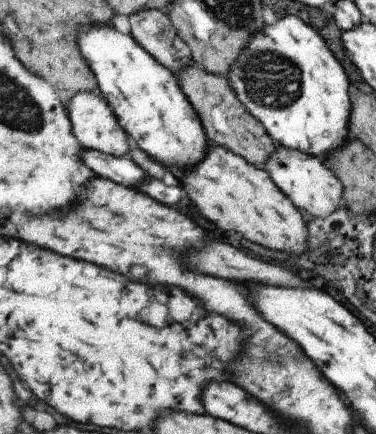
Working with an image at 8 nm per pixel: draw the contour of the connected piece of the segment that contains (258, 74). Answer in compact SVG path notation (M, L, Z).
M285 16L254 35L229 70L228 81L238 100L264 125L278 146L324 160L347 142L353 106L346 72L328 50L326 40L314 28L302 24L300 18Z

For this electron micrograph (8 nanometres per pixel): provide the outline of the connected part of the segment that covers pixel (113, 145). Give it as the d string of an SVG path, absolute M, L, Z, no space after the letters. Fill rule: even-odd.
M80 92L73 96L68 104L66 104L66 110L71 120L71 127L78 138L78 142L86 148L94 148L94 150L109 154L115 157L126 157L129 156L128 138L125 130L121 127L118 122L116 115L112 112L111 108L106 106L106 100L98 98L102 96L100 92Z

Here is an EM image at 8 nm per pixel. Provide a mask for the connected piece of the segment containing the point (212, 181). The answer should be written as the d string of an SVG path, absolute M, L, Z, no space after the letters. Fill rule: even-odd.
M209 142L205 159L190 171L179 171L177 176L198 210L220 230L238 232L250 242L272 250L292 252L294 256L304 254L308 244L307 222L300 209L274 184L266 169L254 166L231 150Z

